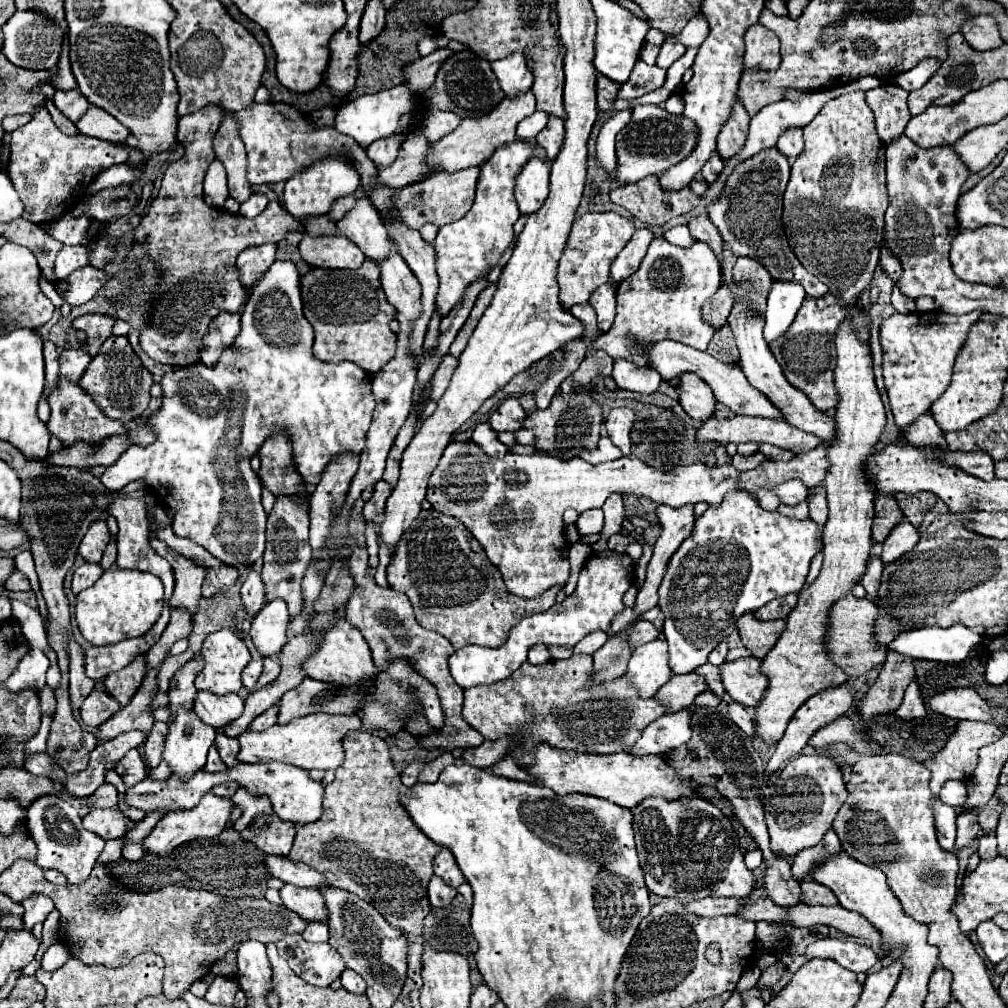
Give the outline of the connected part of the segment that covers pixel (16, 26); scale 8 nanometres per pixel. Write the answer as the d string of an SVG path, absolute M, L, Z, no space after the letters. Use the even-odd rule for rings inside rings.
M16 10L16 14L4 24L4 48L2 54L16 66L26 68L26 70L50 70L56 66L58 56L60 56L60 48L62 48L62 38L64 32L62 28L58 28L54 22L50 22L50 18L42 16L40 12L20 12Z

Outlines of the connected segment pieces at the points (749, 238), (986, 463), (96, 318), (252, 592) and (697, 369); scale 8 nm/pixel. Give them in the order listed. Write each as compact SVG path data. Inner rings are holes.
M778 148L760 150L752 158L746 158L726 178L724 190L708 206L708 216L718 228L722 242L736 256L748 256L760 262L776 282L798 282L806 290L806 296L820 298L828 292L826 284L810 274L794 256L788 246L782 226L782 196L788 184L790 164Z
M974 450L974 452L946 452L942 456L942 460L946 464L958 466L964 472L978 476L982 480L992 480L994 478L994 460L990 458L990 454L982 452L982 450Z
M84 314L78 316L72 326L76 330L86 332L88 340L86 340L86 352L90 356L96 356L102 342L112 334L112 326L114 326L114 318L108 314Z
M250 566L248 568L248 576L246 580L242 582L242 588L240 588L240 596L242 596L242 602L248 610L248 618L252 618L264 604L264 582L262 582L262 574L258 570L258 566Z
M674 340L654 342L654 346L638 346L636 342L630 342L630 346L634 346L634 350L642 350L642 354L646 354L648 366L652 366L656 372L660 372L662 380L670 380L682 372L694 372L712 388L716 400L726 404L732 412L744 414L744 416L760 416L760 418L784 418L782 412L778 408L774 408L772 402L762 392L758 392L754 386L750 386L750 382L746 382L746 376L742 374L742 368L738 364L726 364L726 362L710 356L708 352L694 350L694 348L690 348L686 344L678 344Z

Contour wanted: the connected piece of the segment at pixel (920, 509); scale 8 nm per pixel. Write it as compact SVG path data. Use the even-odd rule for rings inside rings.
M898 492L898 494L894 494L894 498L898 500L898 506L904 512L904 518L908 522L912 522L916 528L922 524L924 512L936 502L936 496L930 492L918 492L918 494Z

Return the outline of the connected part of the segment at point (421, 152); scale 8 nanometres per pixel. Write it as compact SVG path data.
M414 130L398 150L398 158L390 166L378 168L376 180L388 188L402 188L406 184L418 182L422 176L428 176L424 156L428 150L428 140L420 130Z

